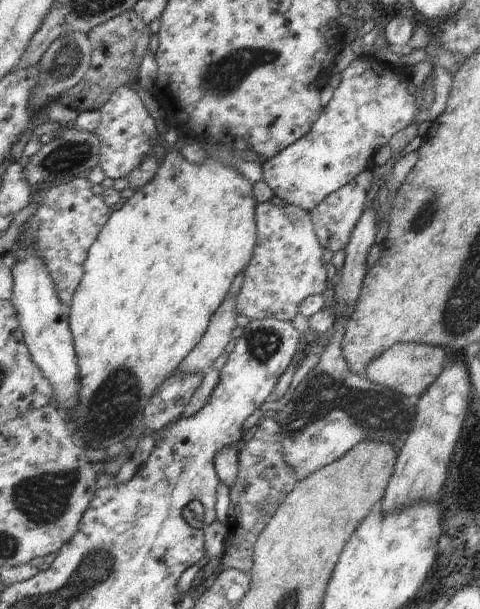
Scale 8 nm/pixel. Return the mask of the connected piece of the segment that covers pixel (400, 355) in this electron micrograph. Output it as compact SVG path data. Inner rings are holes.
M396 344L382 352L366 366L366 378L382 387L388 387L410 398L420 398L426 388L442 374L446 364L446 350L429 344Z

